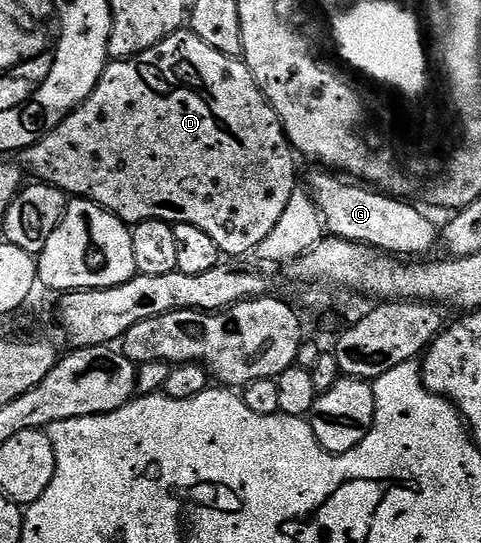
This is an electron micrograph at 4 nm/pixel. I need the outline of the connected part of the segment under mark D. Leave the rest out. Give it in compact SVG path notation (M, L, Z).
M188 27L178 29L167 39L139 55L110 60L89 98L82 101L72 113L66 113L64 119L49 134L36 141L30 149L24 150L23 157L26 161L24 164L27 169L29 164L29 169L37 176L34 178L38 182L53 185L70 198L93 201L126 223L167 221L173 225L199 227L199 231L207 231L207 235L215 239L215 247L219 247L222 254L229 256L230 253L233 257L241 257L244 253L252 254L259 243L263 243L263 239L271 235L275 223L279 223L283 210L287 208L287 199L291 199L294 189L299 185L298 158L293 146L289 144L285 124L281 122L269 100L261 94L261 88L255 83L244 60L241 57L223 55L223 51L215 51L215 47L203 43L203 39L199 39L199 35L195 35Z

